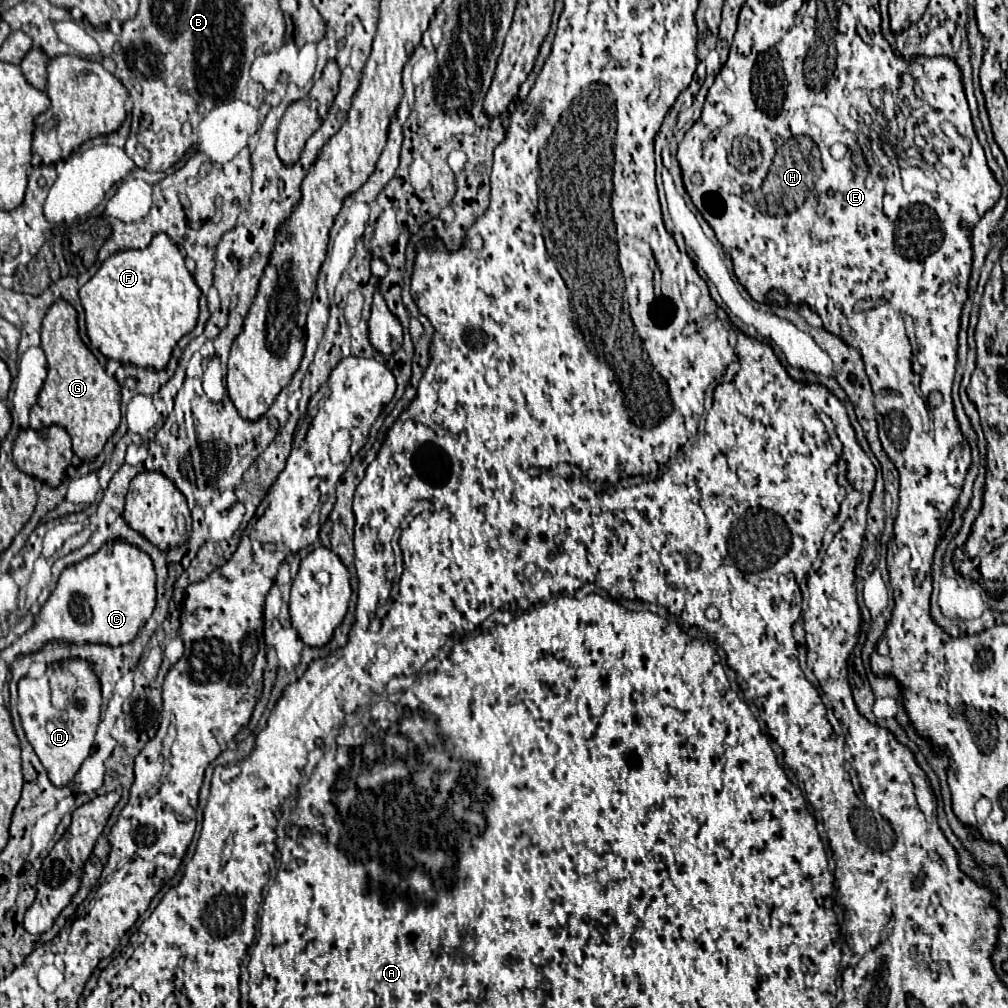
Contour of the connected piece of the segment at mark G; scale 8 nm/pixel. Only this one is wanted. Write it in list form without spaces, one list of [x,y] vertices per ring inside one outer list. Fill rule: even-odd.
[[[64,299],[54,301],[42,321],[42,349],[48,359],[48,377],[36,405],[30,409],[30,427],[34,431],[52,425],[64,427],[72,437],[72,451],[82,461],[94,461],[120,425],[120,385],[106,375],[104,367],[80,339],[78,313]]]

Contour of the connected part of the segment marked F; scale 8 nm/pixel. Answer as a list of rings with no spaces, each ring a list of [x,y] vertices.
[[[158,233],[146,249],[128,249],[110,255],[98,273],[80,289],[80,301],[86,309],[86,329],[90,343],[108,359],[116,359],[122,365],[136,365],[144,369],[164,371],[178,341],[196,327],[200,309],[198,301],[202,291],[184,265],[180,249],[170,241],[166,233]]]

